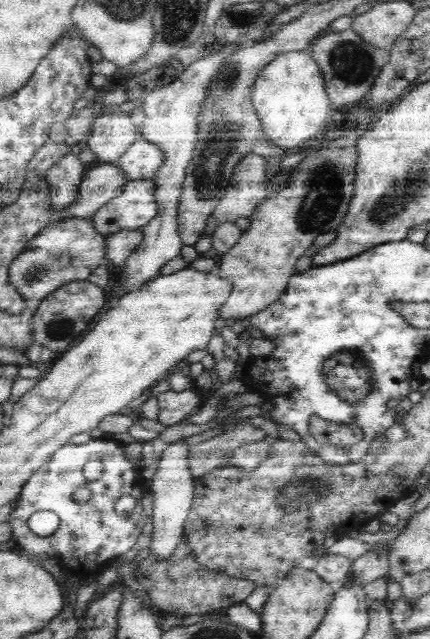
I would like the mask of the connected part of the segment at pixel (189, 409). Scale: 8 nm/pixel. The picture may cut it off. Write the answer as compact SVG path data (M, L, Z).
M191 389L181 392L174 390L158 393L157 402L159 402L159 417L157 422L165 427L173 426L182 420L189 418L198 412L199 406L198 393Z

